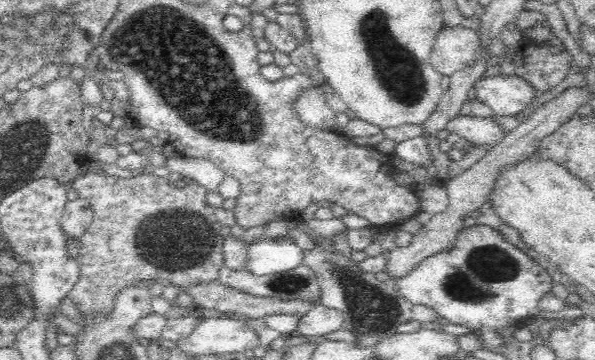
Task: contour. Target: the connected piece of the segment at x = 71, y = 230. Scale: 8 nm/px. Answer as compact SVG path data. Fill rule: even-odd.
M84 199L67 201L59 219L62 233L67 241L80 239L90 227L93 220L93 209Z

